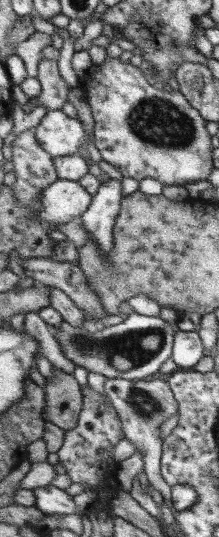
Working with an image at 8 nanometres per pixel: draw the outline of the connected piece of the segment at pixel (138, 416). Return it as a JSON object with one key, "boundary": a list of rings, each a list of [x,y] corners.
{"boundary":[[[108,378],[106,388],[115,411],[119,413],[119,419],[123,423],[123,433],[126,440],[133,443],[137,452],[142,454],[144,473],[154,489],[161,491],[167,505],[175,511],[173,504],[173,491],[171,485],[164,481],[161,473],[161,460],[163,459],[164,440],[162,440],[162,427],[168,419],[172,419],[179,413],[179,404],[175,399],[169,382],[156,378],[149,381],[137,382],[135,380]]]}

